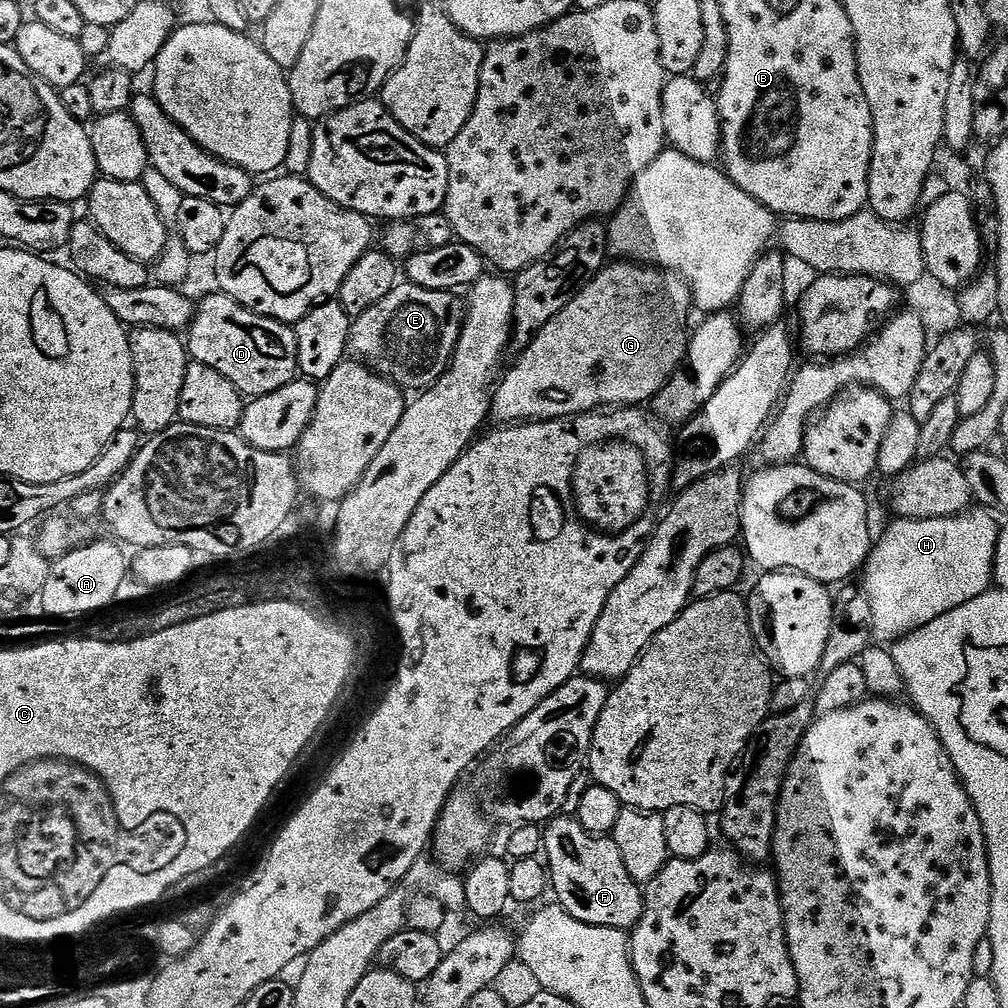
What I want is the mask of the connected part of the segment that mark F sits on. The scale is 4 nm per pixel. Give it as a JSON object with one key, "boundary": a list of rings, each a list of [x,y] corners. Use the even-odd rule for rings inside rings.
{"boundary":[[[559,815],[543,829],[546,867],[550,888],[560,907],[578,922],[603,928],[631,930],[642,918],[644,893],[641,885],[630,878],[618,846],[608,836],[595,836],[586,831],[579,820]],[[548,852],[548,856],[547,856]]]}

